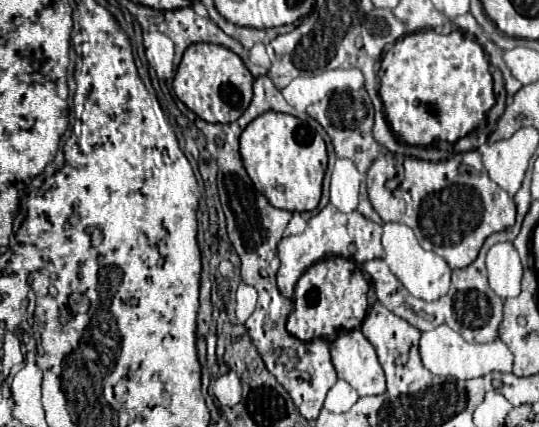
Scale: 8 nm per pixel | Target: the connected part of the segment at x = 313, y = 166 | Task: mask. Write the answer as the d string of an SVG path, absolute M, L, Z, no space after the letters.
M267 111L267 113L259 115L257 119L253 119L241 133L241 157L243 157L243 165L247 169L247 175L253 181L255 189L259 193L263 193L273 207L285 209L291 213L317 209L319 199L321 199L321 181L323 181L325 169L327 169L327 149L325 149L323 137L313 127L307 125L307 135L305 135L305 123L299 121L297 117Z

